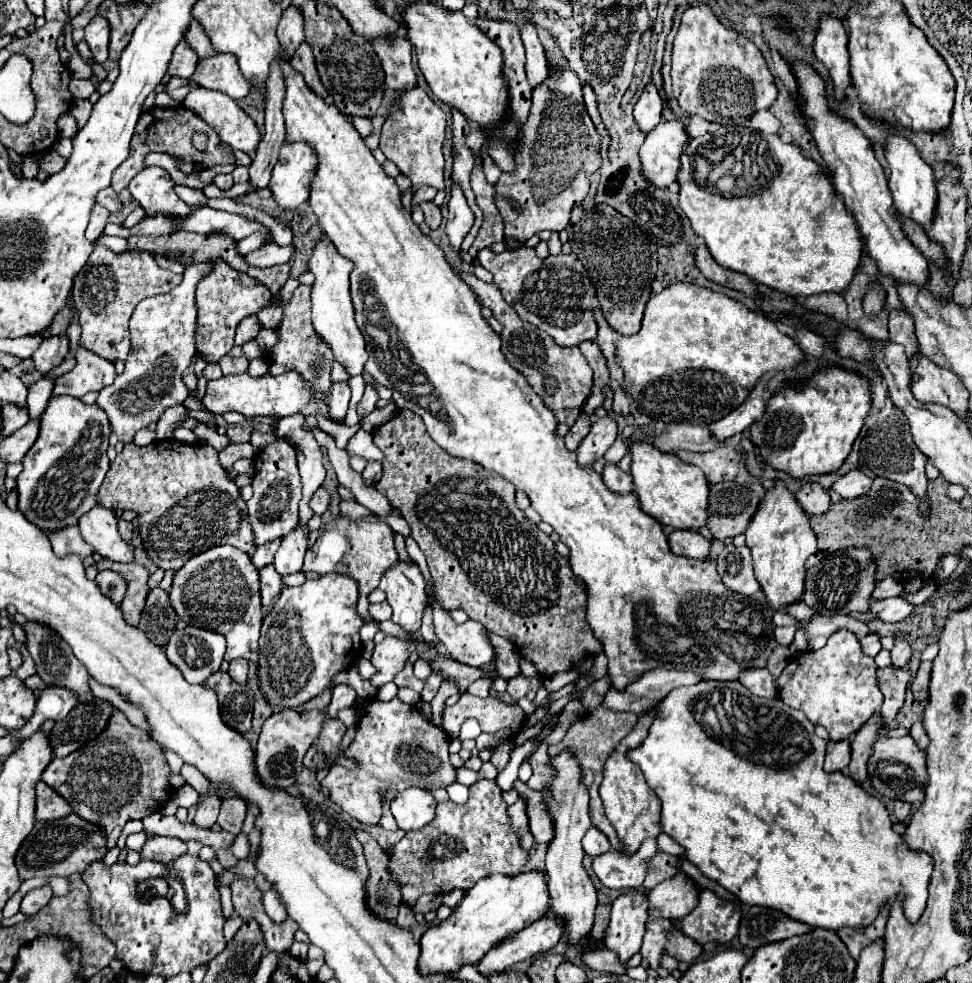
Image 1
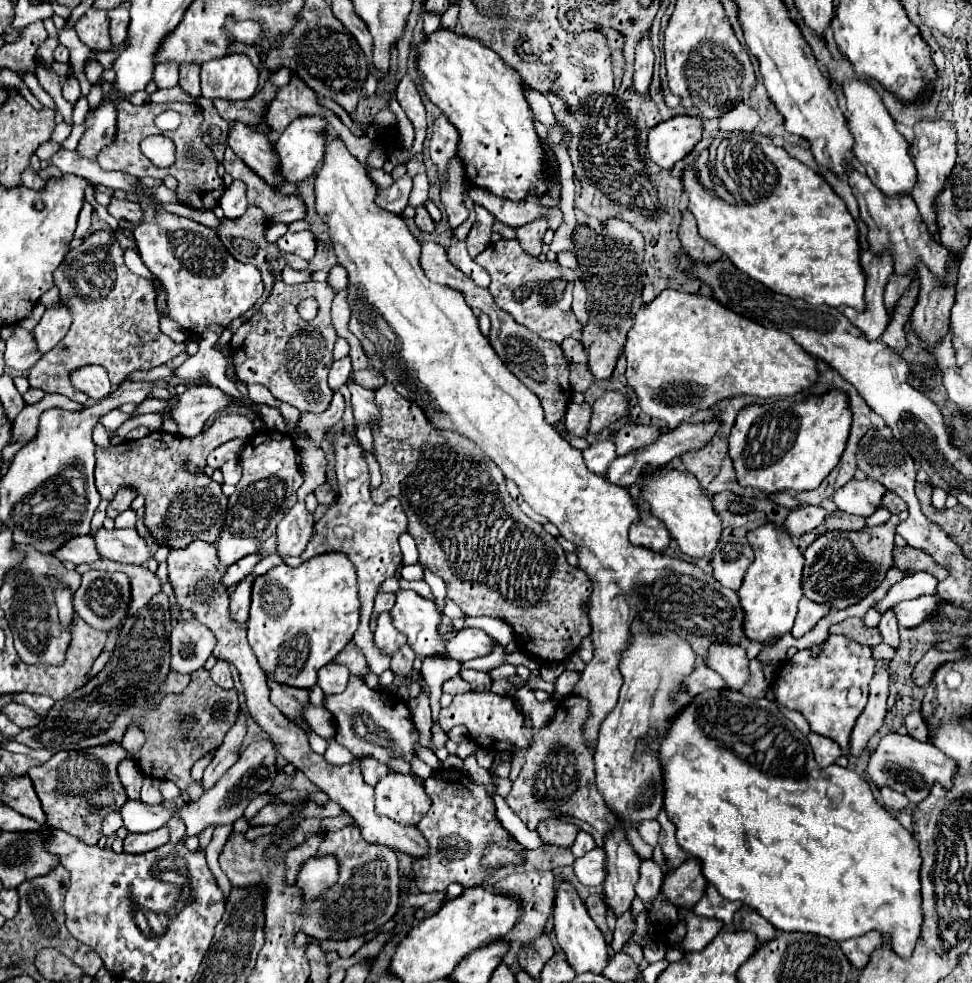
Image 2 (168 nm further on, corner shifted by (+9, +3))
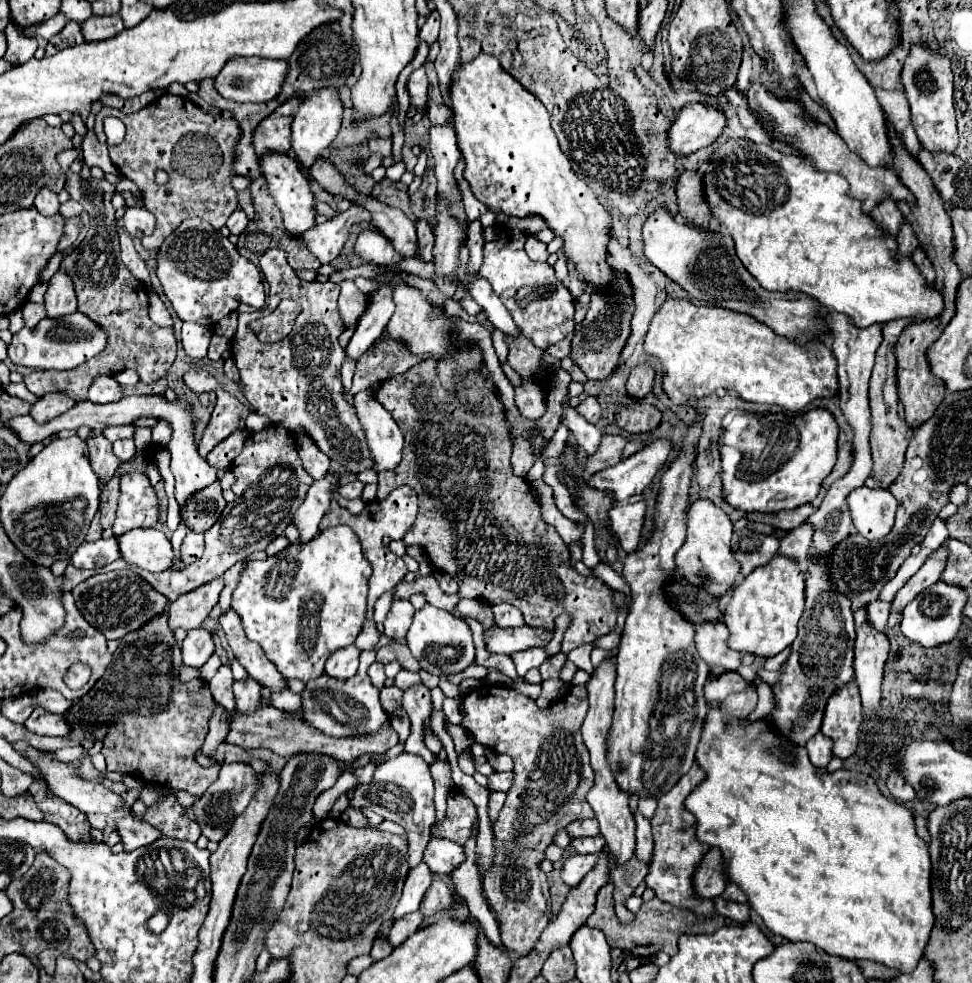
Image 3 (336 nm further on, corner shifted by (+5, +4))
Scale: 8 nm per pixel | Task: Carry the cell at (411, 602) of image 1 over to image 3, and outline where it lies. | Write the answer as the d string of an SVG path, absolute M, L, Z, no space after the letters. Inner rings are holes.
M426 603L422 609L414 613L414 621L406 639L412 655L420 661L422 669L426 669L432 675L444 677L444 673L460 673L470 663L474 663L474 643L468 623L456 615L450 615L444 609L432 607L430 603Z

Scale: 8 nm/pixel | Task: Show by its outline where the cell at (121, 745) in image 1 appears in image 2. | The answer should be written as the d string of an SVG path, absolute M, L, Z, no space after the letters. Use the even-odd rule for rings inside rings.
M108 744L78 752L58 752L46 764L30 768L28 776L46 812L46 824L52 828L60 828L94 846L102 836L102 818L108 812L116 812L126 802L126 792L118 778L118 764L124 758L126 750L120 748L120 744ZM90 802L104 806L102 812L90 814Z

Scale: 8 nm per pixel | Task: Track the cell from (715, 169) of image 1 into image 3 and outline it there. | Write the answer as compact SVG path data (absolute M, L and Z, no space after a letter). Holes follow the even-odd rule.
M730 137L712 151L702 183L710 213L734 239L738 259L764 289L806 293L828 311L848 315L858 327L898 317L910 317L912 321L932 319L942 311L942 297L932 287L926 287L912 259L898 257L896 239L882 237L882 229L876 227L874 219L862 213L862 203L848 195L848 181L842 175L822 173L808 159L782 153L774 145Z

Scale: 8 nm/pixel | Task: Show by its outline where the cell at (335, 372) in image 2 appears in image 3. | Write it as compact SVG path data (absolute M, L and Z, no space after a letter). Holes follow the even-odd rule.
M390 289L378 291L358 321L358 327L346 347L346 359L358 361L372 347L372 343L382 335L384 325L392 317L392 311L394 311L392 291Z

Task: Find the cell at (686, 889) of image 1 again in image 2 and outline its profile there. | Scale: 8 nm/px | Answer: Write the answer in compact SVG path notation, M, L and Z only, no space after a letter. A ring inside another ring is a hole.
M688 858L680 868L668 872L662 882L662 892L674 906L694 908L700 896L704 896L706 886L708 880L704 880L704 874L700 872L700 860Z

